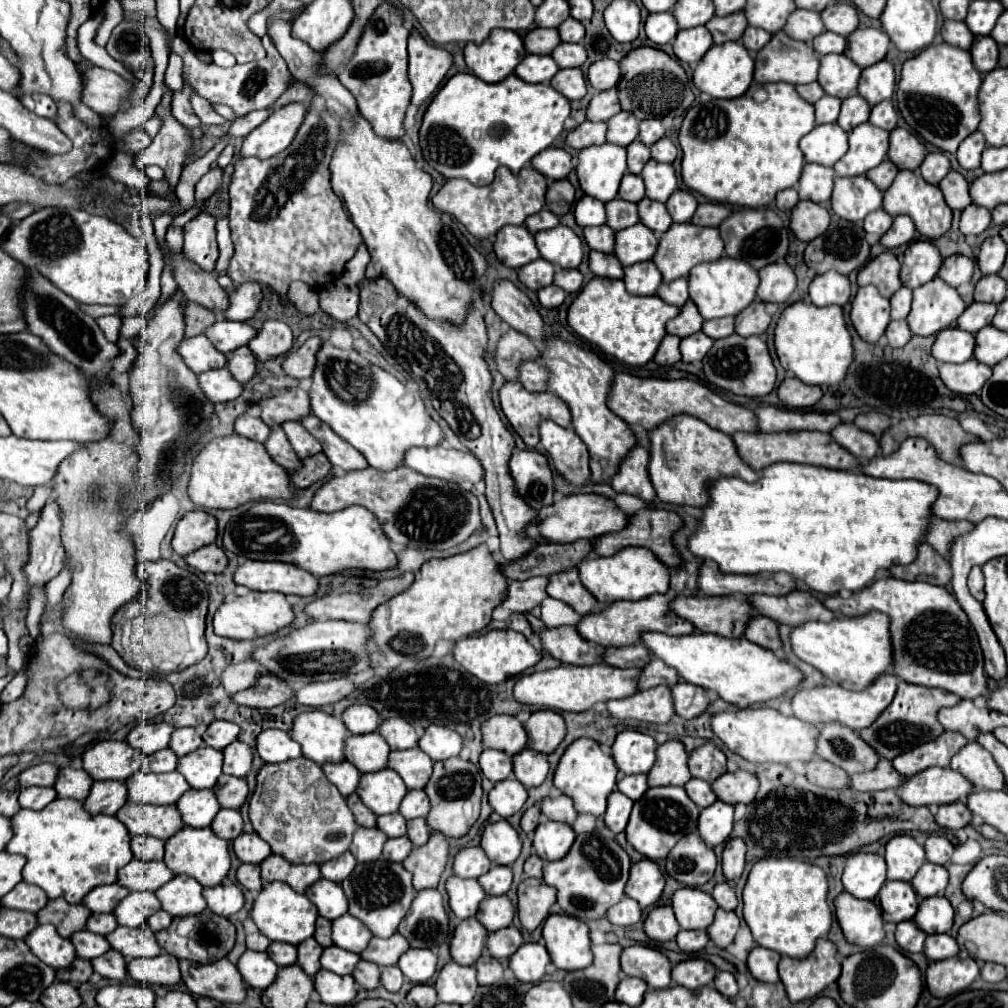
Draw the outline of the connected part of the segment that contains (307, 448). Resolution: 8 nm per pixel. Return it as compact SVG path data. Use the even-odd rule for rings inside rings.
M286 421L286 423L282 423L282 429L284 429L284 433L286 433L286 437L288 437L290 445L292 445L292 449L296 451L296 455L300 459L306 459L306 457L316 455L316 453L322 451L322 445L304 427L300 427L300 423Z

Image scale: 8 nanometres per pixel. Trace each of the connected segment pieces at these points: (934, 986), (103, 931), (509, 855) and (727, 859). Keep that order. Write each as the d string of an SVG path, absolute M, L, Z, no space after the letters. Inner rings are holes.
M950 957L932 961L926 969L926 985L934 997L950 997L966 991L980 975L980 967L974 959Z
M92 913L88 919L86 929L98 935L108 935L118 927L118 921L114 917L114 913Z
M502 819L498 823L486 825L482 833L482 849L486 851L492 863L512 865L522 851L522 841L516 829L508 821Z
M728 839L722 853L722 869L728 881L740 879L746 861L746 843L742 839Z

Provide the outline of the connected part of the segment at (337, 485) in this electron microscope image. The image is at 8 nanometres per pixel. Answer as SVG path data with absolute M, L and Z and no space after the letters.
M406 465L392 471L378 471L372 467L348 471L342 477L328 479L312 499L312 509L322 513L332 513L348 505L362 505L372 511L390 541L420 549L450 549L466 541L474 529L480 527L478 499L470 491L462 491L456 483L444 479L418 475Z

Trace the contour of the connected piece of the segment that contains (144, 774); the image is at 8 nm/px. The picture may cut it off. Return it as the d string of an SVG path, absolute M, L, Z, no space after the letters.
M146 769L128 777L126 787L128 787L128 801L150 805L154 803L174 805L190 789L186 779L178 771L158 775Z

